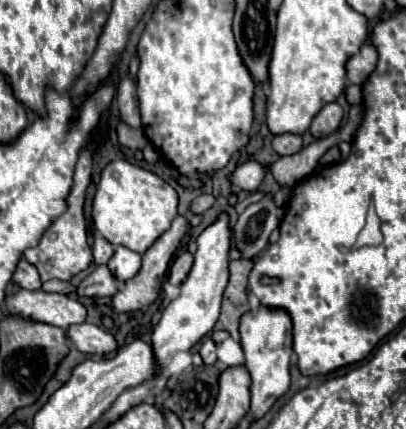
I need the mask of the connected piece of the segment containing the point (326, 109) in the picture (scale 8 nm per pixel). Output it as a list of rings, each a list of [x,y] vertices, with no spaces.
[[[337,102],[328,103],[318,112],[309,128],[310,133],[316,139],[324,138],[340,127],[343,118],[343,109]]]

